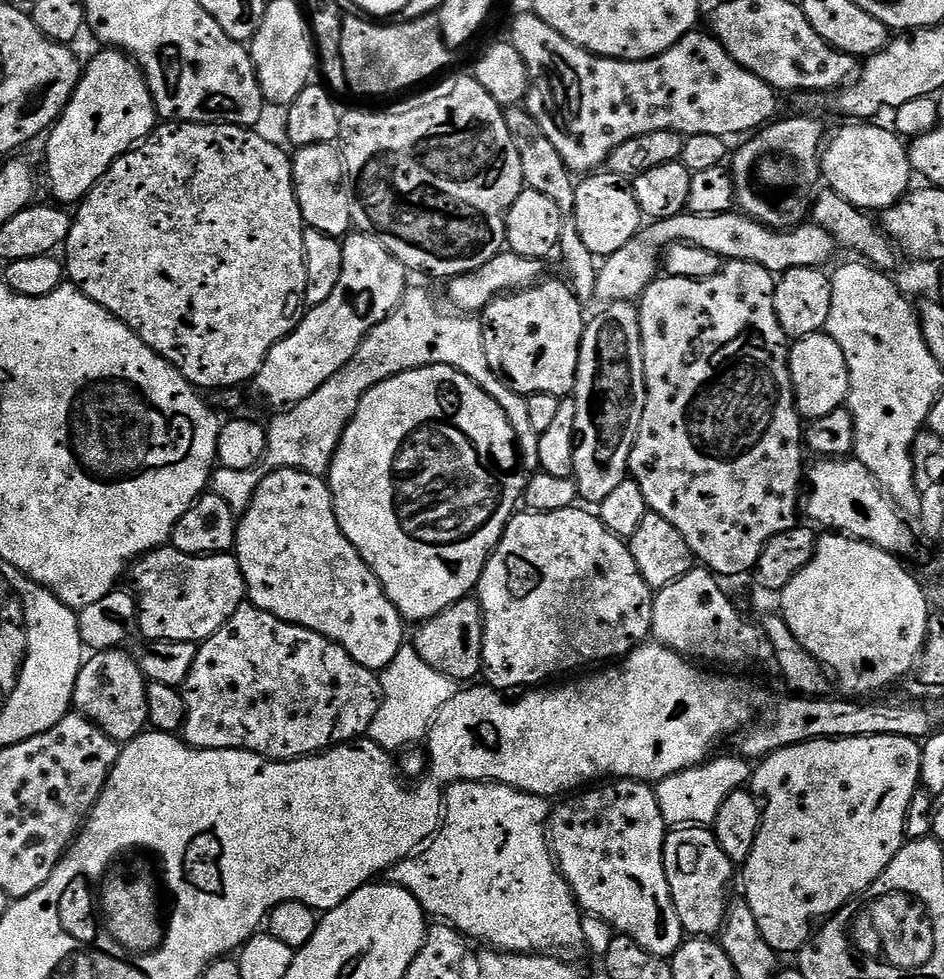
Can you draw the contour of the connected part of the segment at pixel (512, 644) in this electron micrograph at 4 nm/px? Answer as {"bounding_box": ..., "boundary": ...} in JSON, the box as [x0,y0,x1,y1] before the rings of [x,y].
{"bounding_box":[475,506,654,690],"boundary":[[[580,506],[563,508],[553,512],[517,511],[508,521],[508,525],[504,527],[502,538],[496,544],[492,555],[488,557],[484,572],[480,575],[480,581],[476,583],[475,595],[480,601],[480,609],[484,615],[484,641],[482,642],[484,667],[482,676],[483,679],[488,679],[485,681],[497,690],[505,690],[504,688],[524,688],[520,690],[528,690],[533,686],[540,686],[551,681],[548,680],[551,676],[560,676],[563,672],[574,671],[575,668],[588,670],[593,666],[604,666],[609,662],[619,661],[645,643],[652,630],[654,590],[642,578],[642,574],[632,557],[632,551],[628,549],[627,543],[621,537],[615,536],[610,530],[606,530],[606,526],[600,521],[599,515],[592,513],[591,516],[590,513],[583,512]]]}

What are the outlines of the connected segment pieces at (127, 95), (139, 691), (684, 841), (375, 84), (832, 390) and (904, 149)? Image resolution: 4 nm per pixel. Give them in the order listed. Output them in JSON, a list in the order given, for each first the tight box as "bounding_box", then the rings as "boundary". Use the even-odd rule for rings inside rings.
[{"bounding_box":[46,50,158,206],"boundary":[[[119,50],[100,51],[104,52],[98,53],[89,64],[87,61],[70,102],[64,107],[60,119],[52,125],[46,136],[48,184],[52,187],[53,196],[51,199],[64,206],[79,205],[80,201],[88,195],[88,191],[107,174],[108,167],[119,156],[124,156],[147,140],[158,124],[156,104],[152,100],[146,78],[135,60]]]},{"bounding_box":[72,650,149,742],"boundary":[[[100,650],[80,666],[72,702],[75,711],[117,742],[127,742],[149,727],[148,684],[139,663],[121,650]]]},{"bounding_box":[664,826,734,937],"boundary":[[[704,826],[673,827],[664,837],[664,869],[666,870],[672,901],[685,933],[689,937],[715,937],[723,929],[724,919],[728,913],[730,903],[728,891],[732,888],[732,871],[734,871],[732,860],[726,858],[722,846],[718,846],[715,835]]]},{"bounding_box":[340,14,453,96],"boundary":[[[359,14],[345,15],[340,57],[342,66],[346,66],[349,93],[357,92],[360,96],[392,96],[395,92],[404,91],[407,93],[439,77],[445,71],[443,68],[451,62],[451,55],[453,53],[442,38],[440,21],[435,15],[403,22],[377,22],[365,20]]]},{"bounding_box":[790,331,848,421],"boundary":[[[827,331],[815,332],[800,338],[791,345],[790,367],[792,392],[796,396],[796,408],[805,421],[826,418],[837,411],[848,399],[848,367],[846,358],[840,354],[838,342],[828,337]]]},{"bounding_box":[820,122,914,214],"boundary":[[[848,122],[845,128],[831,133],[830,139],[823,145],[820,156],[822,180],[829,189],[836,191],[848,203],[869,213],[880,214],[884,209],[892,208],[913,187],[914,173],[908,157],[908,144],[897,136],[891,127],[879,128],[876,122]]]}]

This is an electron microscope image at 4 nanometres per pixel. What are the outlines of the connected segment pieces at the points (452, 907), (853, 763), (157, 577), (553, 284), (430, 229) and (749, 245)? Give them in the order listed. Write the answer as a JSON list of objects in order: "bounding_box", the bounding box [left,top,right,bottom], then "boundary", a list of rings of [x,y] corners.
[{"bounding_box":[390,780,583,954],"boundary":[[[458,780],[455,784],[449,784],[444,793],[444,811],[442,813],[442,827],[427,845],[428,853],[425,856],[413,854],[406,860],[401,860],[390,870],[391,883],[405,888],[425,910],[429,917],[439,918],[464,933],[465,937],[473,941],[481,940],[488,944],[489,949],[502,952],[514,952],[517,954],[556,954],[559,948],[580,948],[583,945],[582,922],[580,921],[582,909],[576,902],[576,896],[572,893],[572,887],[568,880],[560,873],[560,865],[556,863],[556,857],[552,854],[548,833],[546,831],[550,823],[550,804],[545,797],[532,796],[528,792],[519,792],[517,788],[511,788],[505,784],[494,784],[483,780]]]},{"bounding_box":[742,736,922,954],"boundary":[[[871,736],[870,738],[842,738],[841,740],[806,740],[802,744],[792,744],[789,748],[779,748],[777,752],[771,752],[763,760],[755,765],[750,781],[750,791],[762,805],[760,813],[760,829],[758,830],[758,838],[754,838],[754,850],[750,850],[750,858],[742,865],[744,872],[744,892],[743,899],[748,901],[750,910],[754,910],[754,922],[758,922],[758,930],[762,930],[762,938],[766,938],[766,942],[770,942],[770,946],[777,954],[784,952],[799,953],[800,949],[812,939],[814,925],[823,921],[825,918],[839,912],[844,905],[849,904],[851,900],[861,896],[865,890],[873,884],[876,879],[886,870],[886,866],[890,866],[890,862],[894,862],[894,858],[898,854],[898,850],[904,847],[906,837],[904,835],[904,823],[906,822],[906,810],[910,806],[910,798],[914,798],[917,788],[921,787],[920,783],[920,767],[922,766],[922,748],[917,741],[912,740],[908,736]]]},{"bounding_box":[130,546,246,642],"boundary":[[[165,546],[156,548],[153,552],[147,552],[146,555],[135,561],[130,568],[130,576],[132,572],[132,580],[136,583],[136,596],[140,599],[140,632],[145,636],[145,641],[159,642],[162,640],[194,640],[203,642],[208,637],[213,636],[220,627],[234,614],[234,610],[238,610],[240,604],[245,603],[246,589],[244,587],[244,579],[242,578],[242,570],[240,564],[236,560],[235,555],[221,554],[218,556],[191,556],[190,554],[182,554],[178,549]]]},{"bounding_box":[479,278,586,398],"boundary":[[[545,278],[531,288],[497,296],[479,317],[490,370],[521,396],[554,394],[564,398],[578,383],[576,371],[586,323],[585,305],[561,280]]]},{"bounding_box":[338,75,526,278],"boundary":[[[475,75],[447,76],[436,82],[441,84],[433,83],[428,86],[433,88],[425,87],[420,90],[425,92],[417,91],[412,94],[417,96],[409,95],[404,98],[409,100],[385,112],[345,111],[338,141],[346,180],[358,209],[352,214],[353,225],[382,242],[405,269],[443,278],[478,270],[502,251],[506,214],[526,187],[522,158],[518,158],[510,130],[506,130],[505,109],[490,98]]]},{"bounding_box":[595,210,838,304],"boundary":[[[739,210],[705,216],[685,214],[641,227],[622,250],[614,250],[614,254],[603,257],[596,274],[595,299],[604,304],[639,301],[661,271],[664,249],[677,242],[702,246],[702,250],[710,250],[710,254],[718,254],[725,261],[745,260],[773,274],[783,274],[791,268],[820,268],[838,252],[832,235],[813,222],[791,230],[777,230],[750,219]]]}]

